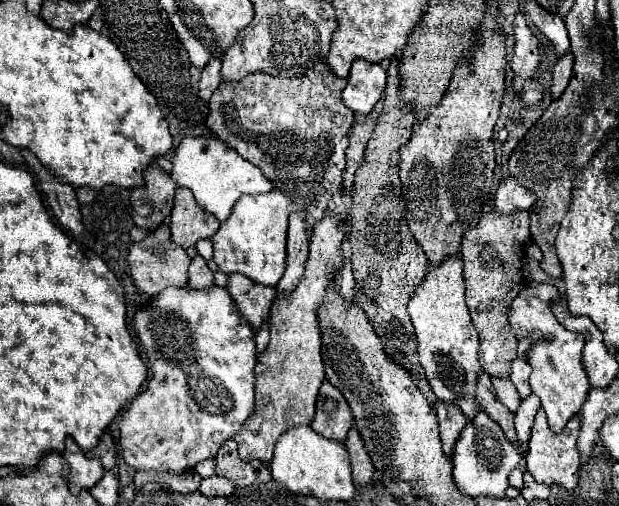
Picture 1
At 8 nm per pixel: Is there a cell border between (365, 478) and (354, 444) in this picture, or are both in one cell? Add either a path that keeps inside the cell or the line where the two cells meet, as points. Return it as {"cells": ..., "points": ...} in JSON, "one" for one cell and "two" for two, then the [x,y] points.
{"cells":"one","points":[[355,461]]}

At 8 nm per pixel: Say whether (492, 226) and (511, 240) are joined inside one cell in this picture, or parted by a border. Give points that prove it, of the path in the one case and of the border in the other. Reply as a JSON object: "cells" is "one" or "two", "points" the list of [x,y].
{"cells":"one","points":[[499,235]]}

